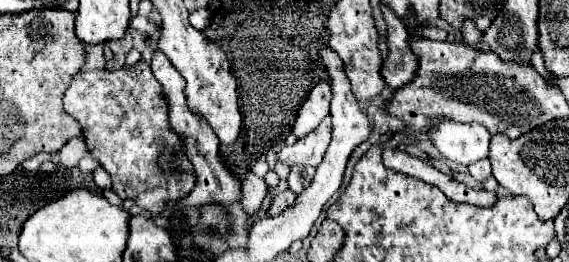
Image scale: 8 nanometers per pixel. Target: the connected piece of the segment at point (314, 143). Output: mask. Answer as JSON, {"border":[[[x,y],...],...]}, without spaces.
{"border":[[[326,116],[320,122],[320,128],[314,130],[312,134],[300,138],[296,144],[286,146],[278,152],[278,160],[282,164],[294,166],[294,164],[304,164],[304,166],[318,166],[324,158],[324,152],[328,148],[328,140],[332,140],[332,120]]]}

